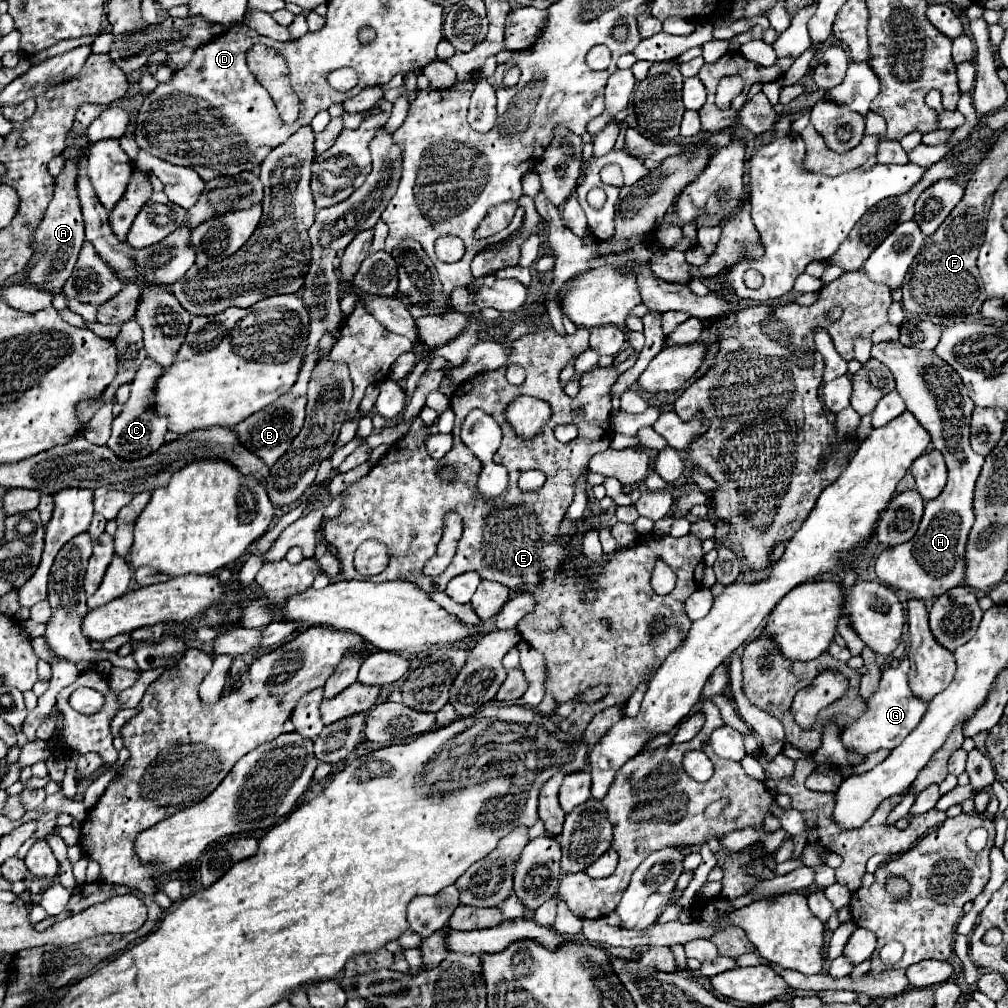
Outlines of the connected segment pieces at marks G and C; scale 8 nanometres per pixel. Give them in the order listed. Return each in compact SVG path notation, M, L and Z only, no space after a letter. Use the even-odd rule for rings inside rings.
M902 657L896 669L886 667L882 671L880 687L874 693L874 697L868 701L868 711L852 725L848 725L842 733L842 741L848 749L858 751L860 755L868 755L878 749L894 749L916 729L916 725L922 721L922 715L926 713L930 703L922 701L920 697L914 697L908 685L908 671L910 671L908 657Z
M144 359L134 381L130 383L130 399L124 403L122 413L114 419L112 423L112 435L108 439L108 447L124 459L138 459L144 457L148 453L152 453L154 449L158 449L164 443L164 435L168 429L168 417L162 417L160 413L156 413L154 409L154 383L158 383L158 375L162 375L162 367L152 361L152 359Z

